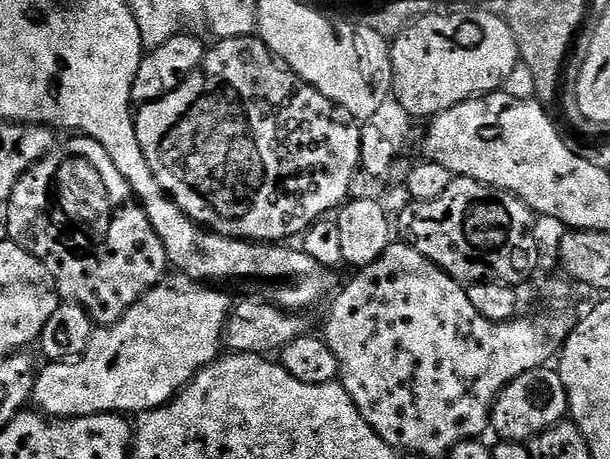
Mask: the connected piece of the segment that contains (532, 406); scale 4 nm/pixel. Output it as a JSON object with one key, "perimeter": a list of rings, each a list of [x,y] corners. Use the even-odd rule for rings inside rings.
{"perimeter":[[[550,366],[528,370],[520,374],[520,378],[508,382],[508,386],[504,386],[504,390],[496,398],[492,413],[492,432],[498,435],[499,441],[528,442],[553,424],[567,419],[569,406],[566,387],[558,371]]]}

